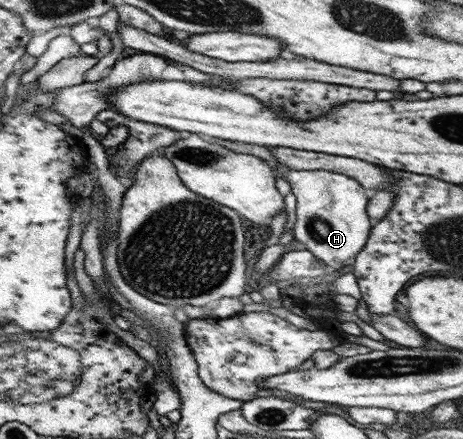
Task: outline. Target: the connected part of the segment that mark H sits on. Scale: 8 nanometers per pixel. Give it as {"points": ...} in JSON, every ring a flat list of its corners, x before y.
{"points":[[276,168,272,174,282,178,291,187,295,200,295,220,293,238,302,242,306,250,326,266,334,269,352,262,356,253,364,246,371,224,365,213,369,191,360,186,356,180,328,170,289,170,279,175]]}

